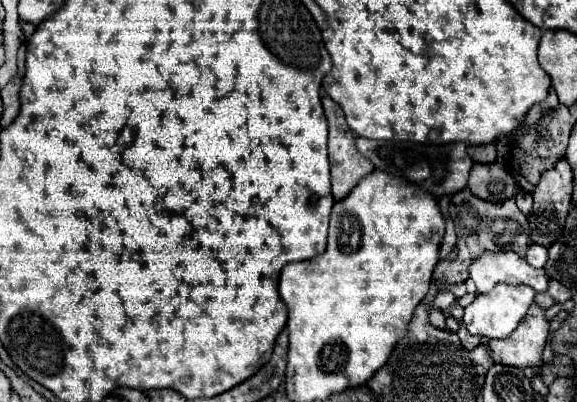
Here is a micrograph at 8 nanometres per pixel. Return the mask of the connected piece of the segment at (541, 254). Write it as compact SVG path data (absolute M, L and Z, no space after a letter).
M530 245L528 253L526 253L526 259L530 259L530 263L534 267L544 267L544 263L548 259L548 249L544 245Z

